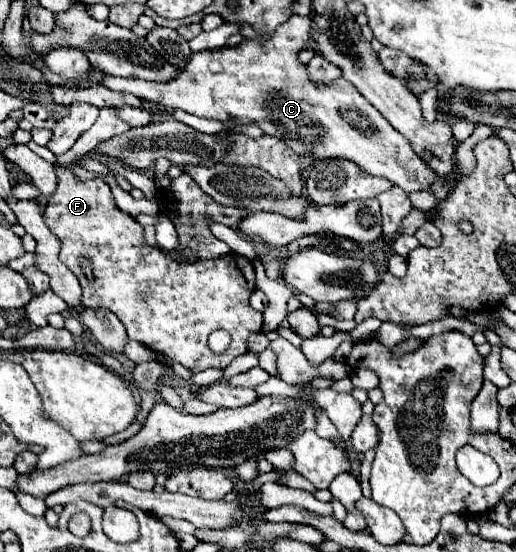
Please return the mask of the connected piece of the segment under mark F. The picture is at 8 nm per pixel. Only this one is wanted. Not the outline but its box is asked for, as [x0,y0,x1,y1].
[45,169,263,373]

